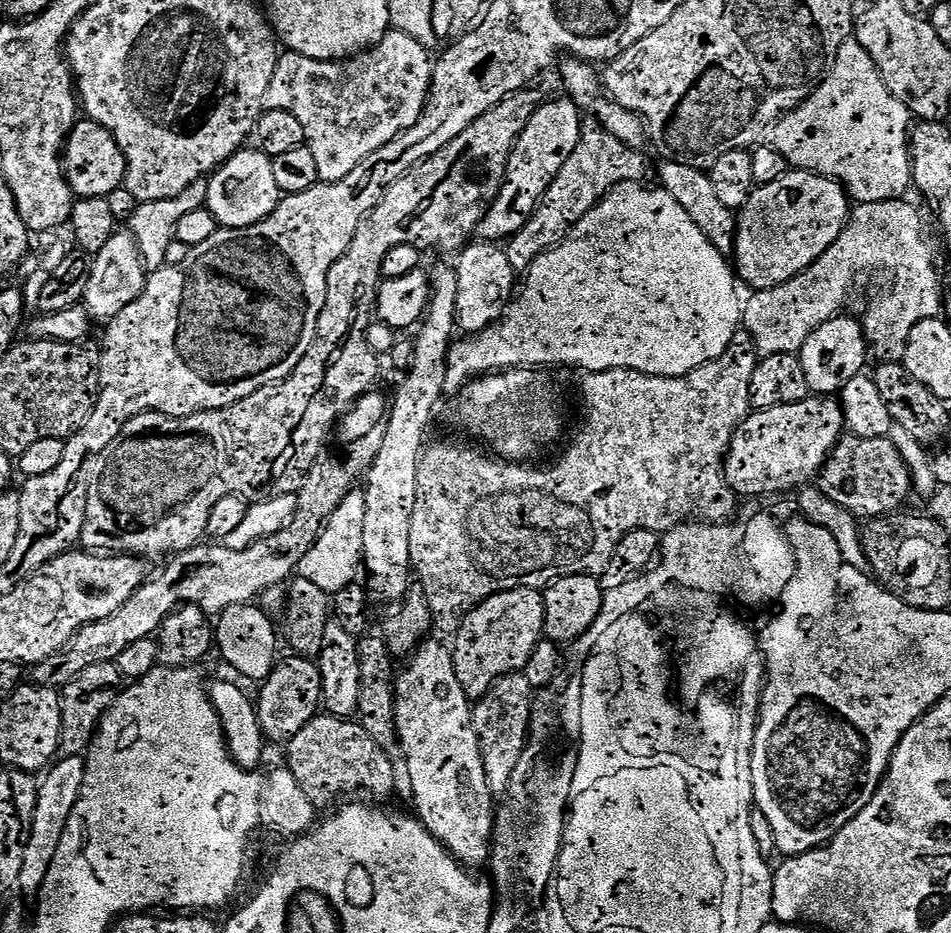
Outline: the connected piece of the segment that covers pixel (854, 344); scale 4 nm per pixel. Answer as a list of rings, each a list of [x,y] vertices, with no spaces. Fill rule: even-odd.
[[[837,314],[807,336],[806,342],[799,350],[802,368],[811,393],[818,396],[834,396],[841,393],[846,383],[863,373],[861,368],[866,362],[866,354],[870,352],[864,334],[863,323],[849,314]]]

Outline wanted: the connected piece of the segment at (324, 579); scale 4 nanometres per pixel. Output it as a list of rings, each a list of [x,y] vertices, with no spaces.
[[[350,491],[325,523],[313,548],[299,562],[297,568],[299,577],[314,582],[330,596],[334,596],[336,592],[347,591],[357,581],[355,578],[358,570],[361,571],[363,565],[365,514],[364,492]]]

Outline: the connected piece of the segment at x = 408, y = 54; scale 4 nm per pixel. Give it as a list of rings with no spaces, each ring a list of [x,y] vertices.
[[[392,30],[368,51],[347,60],[311,60],[289,51],[286,58],[276,63],[272,92],[278,99],[285,100],[280,102],[287,105],[298,122],[302,122],[306,147],[314,156],[317,174],[323,183],[333,184],[346,178],[358,162],[366,162],[370,154],[382,150],[382,146],[401,132],[410,130],[410,126],[422,118],[428,91],[432,88],[434,60],[428,56],[431,56],[429,49],[424,48],[422,42],[414,42],[410,34]]]

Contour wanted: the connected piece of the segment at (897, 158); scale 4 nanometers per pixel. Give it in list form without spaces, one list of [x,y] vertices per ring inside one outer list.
[[[849,38],[838,50],[830,71],[821,79],[816,91],[793,112],[788,112],[772,125],[770,147],[793,169],[815,172],[817,176],[835,180],[857,205],[899,200],[904,197],[907,188],[914,184],[908,120],[908,107],[884,85],[870,54],[866,54],[866,50],[855,38]]]

